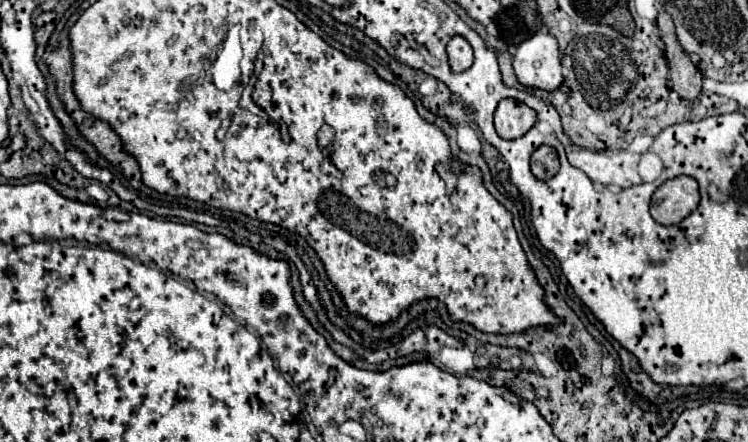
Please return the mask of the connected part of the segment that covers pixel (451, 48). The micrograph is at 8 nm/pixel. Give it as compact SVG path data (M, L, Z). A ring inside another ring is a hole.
M453 36L449 40L447 56L449 56L449 66L453 72L465 72L473 64L473 50L467 44L467 40L461 36Z

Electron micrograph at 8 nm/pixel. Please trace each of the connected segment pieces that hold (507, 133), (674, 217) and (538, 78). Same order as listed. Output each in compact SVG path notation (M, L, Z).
M511 98L499 102L495 110L495 130L505 140L521 138L535 124L535 112Z
M677 176L663 182L651 198L651 216L663 226L679 224L699 204L697 182L689 176Z
M537 32L519 44L513 56L513 68L521 86L557 90L563 82L557 40L551 34Z

